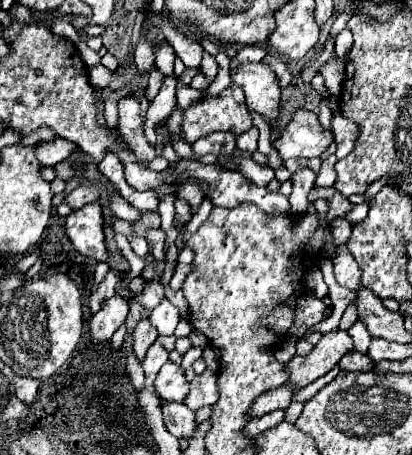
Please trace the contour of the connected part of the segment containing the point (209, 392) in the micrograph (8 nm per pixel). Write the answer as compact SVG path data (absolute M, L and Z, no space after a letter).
M205 369L201 375L197 375L191 381L191 391L185 399L185 405L191 411L197 411L205 405L215 405L215 399L219 397L217 391L217 373L211 369Z

